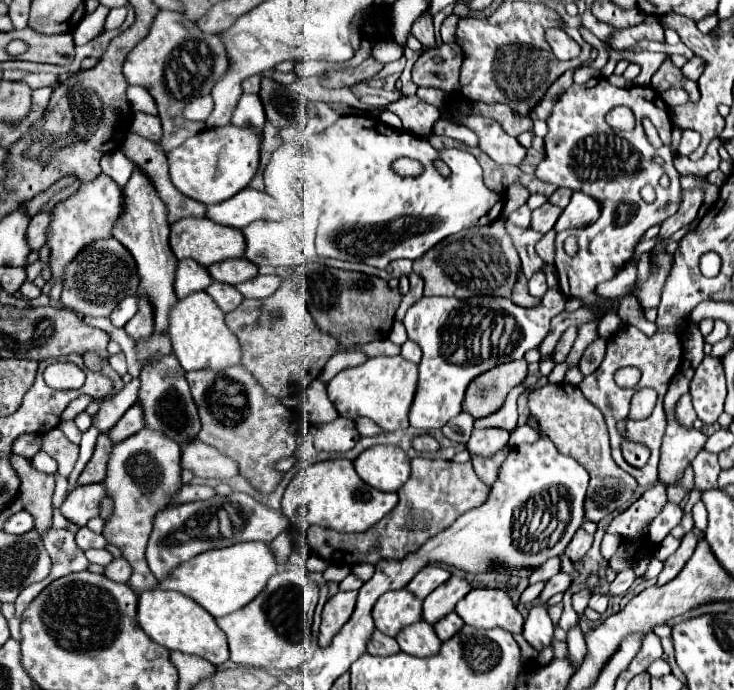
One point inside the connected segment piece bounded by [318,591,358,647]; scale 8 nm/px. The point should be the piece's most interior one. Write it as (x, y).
(337, 611)

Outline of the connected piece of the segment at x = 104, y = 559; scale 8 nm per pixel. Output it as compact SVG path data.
M88 549L86 557L90 563L98 563L98 565L108 565L112 561L112 555L106 549Z

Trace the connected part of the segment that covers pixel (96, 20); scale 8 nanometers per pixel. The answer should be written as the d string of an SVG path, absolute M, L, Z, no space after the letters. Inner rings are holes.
M98 5L98 9L94 13L84 15L82 21L78 23L76 31L74 31L74 43L76 45L86 45L94 37L98 37L104 31L104 19L106 19L108 11L110 11L108 7Z

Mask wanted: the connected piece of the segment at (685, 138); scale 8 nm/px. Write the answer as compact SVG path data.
M682 129L682 137L680 137L680 147L678 147L678 153L680 155L690 155L700 143L700 135L692 129Z

